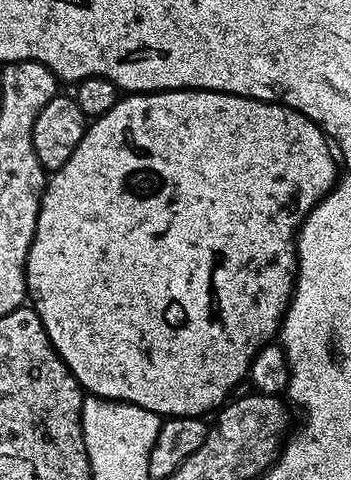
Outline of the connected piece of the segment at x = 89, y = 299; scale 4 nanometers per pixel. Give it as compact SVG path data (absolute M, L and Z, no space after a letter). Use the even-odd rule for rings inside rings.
M172 90L127 94L119 99L113 110L92 119L69 162L50 173L39 204L35 237L27 255L30 303L49 334L49 342L65 366L69 366L84 393L100 396L102 400L136 404L156 412L161 418L202 417L210 408L218 409L250 373L252 358L276 339L283 313L295 291L299 226L335 187L334 159L327 133L295 109L228 92Z

